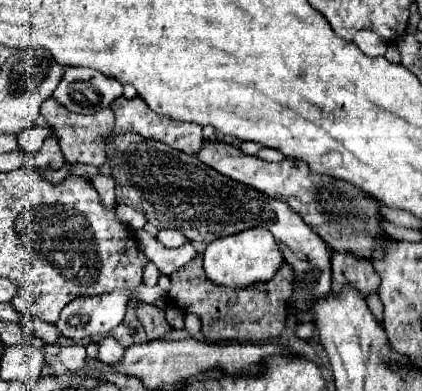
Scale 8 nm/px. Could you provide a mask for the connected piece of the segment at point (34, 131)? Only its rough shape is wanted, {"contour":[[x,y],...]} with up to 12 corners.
{"contour":[[50,127],[26,129],[18,137],[20,151],[34,155],[46,137]]}

